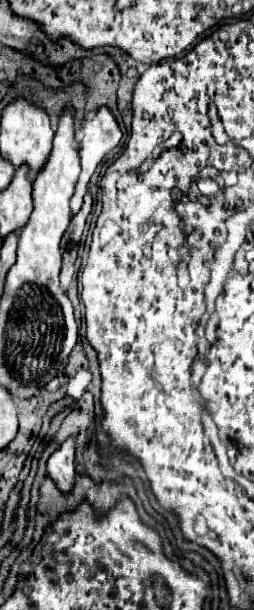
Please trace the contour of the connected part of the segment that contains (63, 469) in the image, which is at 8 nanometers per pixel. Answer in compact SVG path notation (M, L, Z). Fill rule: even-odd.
M68 439L58 451L48 459L48 477L56 483L60 493L70 493L74 489L74 439Z

